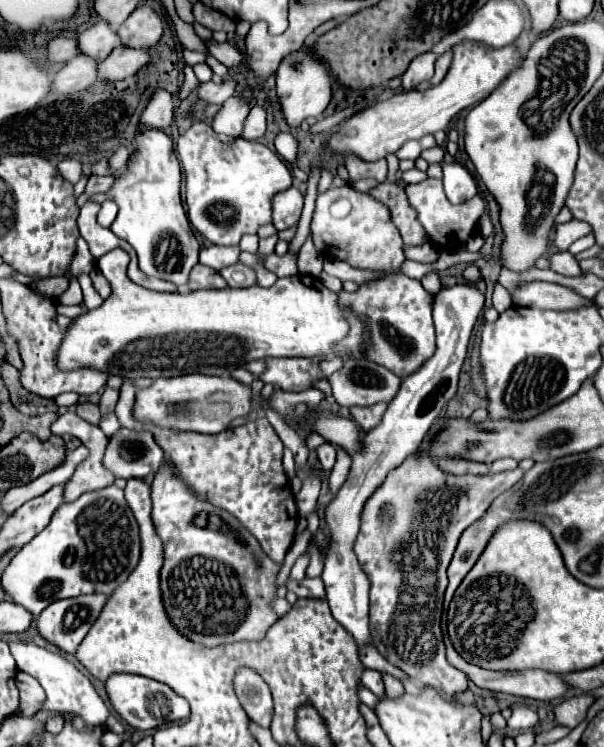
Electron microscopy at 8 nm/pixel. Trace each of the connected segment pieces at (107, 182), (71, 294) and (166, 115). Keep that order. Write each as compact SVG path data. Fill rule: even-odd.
M91 175L89 183L87 183L87 189L85 189L85 195L93 195L93 193L105 193L111 189L111 183L113 183L113 177L97 177L97 175Z
M69 279L69 281L71 281L71 285L69 285L69 289L59 297L59 303L63 303L63 305L81 305L81 303L83 303L83 293L81 293L79 283L77 283L75 279Z
M155 89L143 109L141 123L155 129L165 129L173 121L173 98L165 89Z

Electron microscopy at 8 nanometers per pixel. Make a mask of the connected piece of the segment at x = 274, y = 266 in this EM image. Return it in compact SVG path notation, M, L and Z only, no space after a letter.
M273 253L265 259L265 267L269 271L273 271L275 275L297 275L297 255L287 253L287 255L279 257Z

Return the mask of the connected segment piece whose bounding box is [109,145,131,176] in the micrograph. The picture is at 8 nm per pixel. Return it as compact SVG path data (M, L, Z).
M119 145L116 153L109 158L109 165L113 170L113 176L116 176L117 172L125 167L130 155L130 150L123 145Z

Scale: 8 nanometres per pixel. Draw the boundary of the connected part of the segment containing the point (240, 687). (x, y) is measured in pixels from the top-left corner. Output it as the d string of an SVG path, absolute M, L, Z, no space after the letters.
M239 667L235 673L233 687L249 719L253 719L263 727L269 727L273 717L273 701L271 701L269 685L263 681L263 677L255 669Z

